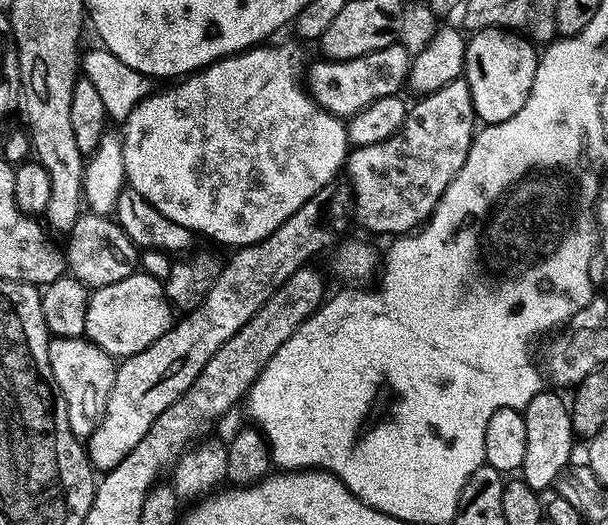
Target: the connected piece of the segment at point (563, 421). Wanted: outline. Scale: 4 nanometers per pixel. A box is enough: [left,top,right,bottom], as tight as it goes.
[522,390,572,493]

